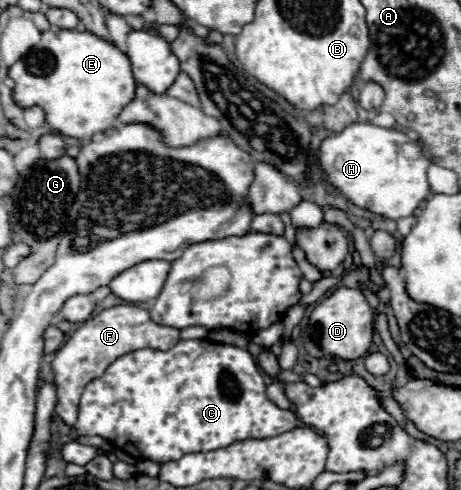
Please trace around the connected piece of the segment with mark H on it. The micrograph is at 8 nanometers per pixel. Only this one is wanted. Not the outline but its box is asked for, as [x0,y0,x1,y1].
[318,122,430,220]

